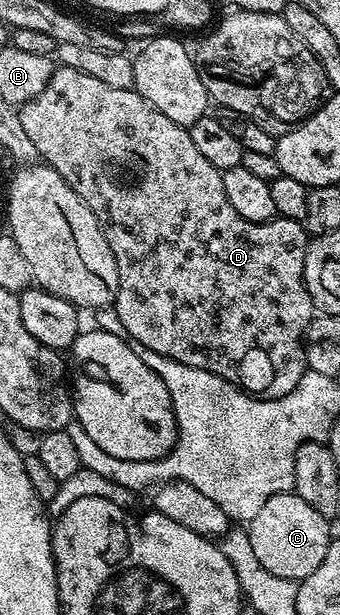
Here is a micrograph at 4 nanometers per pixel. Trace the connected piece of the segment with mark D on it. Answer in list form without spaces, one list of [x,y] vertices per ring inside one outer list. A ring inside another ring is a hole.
[[[57,67],[45,90],[20,106],[19,112],[28,138],[35,143],[38,158],[59,171],[61,178],[76,191],[83,203],[87,203],[87,207],[91,207],[95,219],[101,224],[103,235],[111,247],[111,255],[115,255],[115,263],[119,267],[119,291],[115,308],[119,323],[127,327],[129,339],[139,339],[143,347],[151,347],[151,351],[159,351],[159,355],[175,359],[175,363],[199,367],[199,371],[211,371],[211,375],[219,375],[264,401],[273,401],[295,391],[307,372],[305,335],[315,316],[315,306],[305,286],[305,256],[311,237],[305,232],[304,224],[279,216],[274,217],[271,223],[243,219],[243,215],[231,207],[227,191],[223,191],[222,170],[207,163],[206,157],[195,148],[188,128],[179,123],[171,123],[163,111],[155,111],[155,107],[151,107],[151,103],[147,103],[147,99],[143,99],[143,95],[139,95],[134,88],[111,87],[99,79],[91,79],[91,75],[83,75],[83,71]]]

